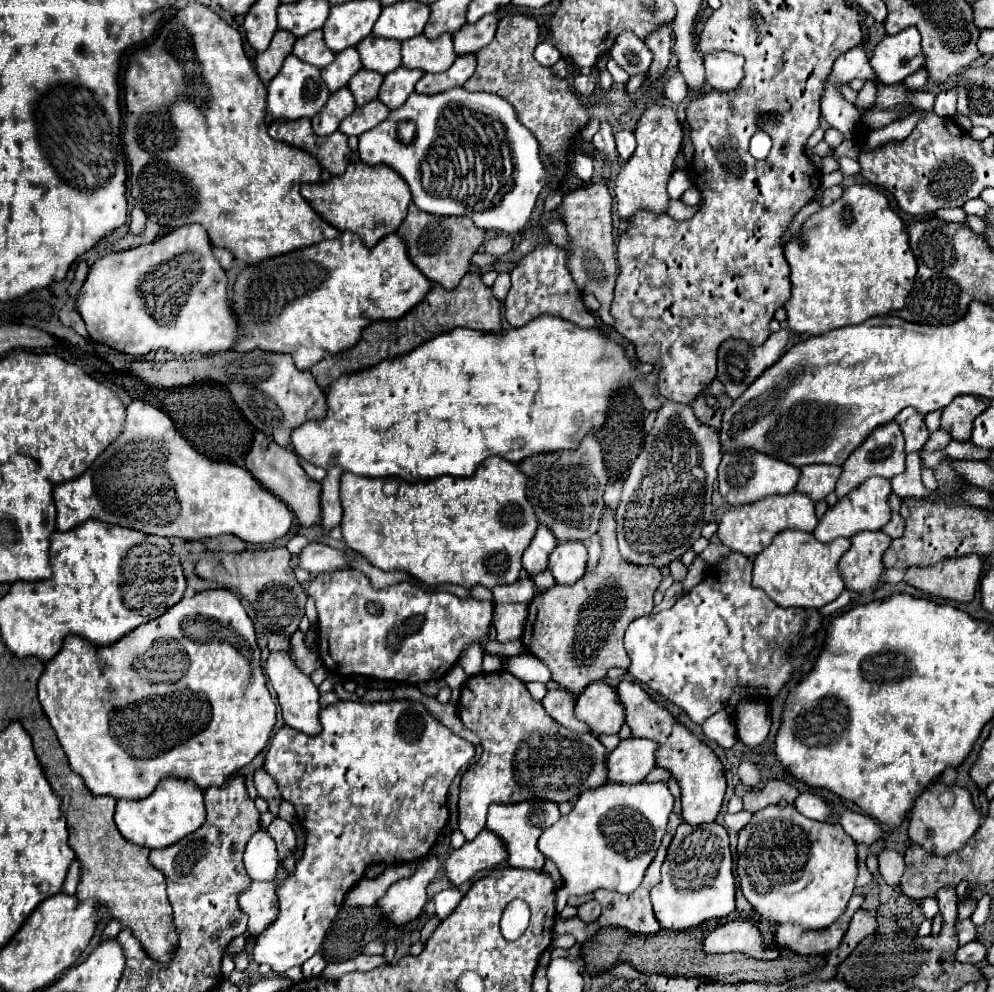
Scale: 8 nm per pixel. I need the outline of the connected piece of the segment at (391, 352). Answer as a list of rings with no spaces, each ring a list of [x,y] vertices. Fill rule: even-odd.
[[[468,272],[460,284],[452,290],[446,290],[440,284],[432,284],[432,288],[428,290],[428,294],[424,296],[424,300],[420,304],[416,304],[408,314],[404,314],[398,320],[378,320],[368,324],[362,330],[362,338],[348,350],[342,350],[338,354],[326,356],[320,362],[316,362],[310,372],[316,378],[316,382],[328,390],[330,382],[334,382],[338,376],[342,374],[352,374],[356,370],[374,366],[382,360],[388,358],[396,358],[404,352],[414,350],[416,346],[420,346],[422,342],[426,342],[428,338],[442,334],[444,330],[452,330],[458,326],[464,328],[472,328],[472,330],[480,330],[480,332],[498,332],[500,330],[500,302],[494,298],[492,290],[488,286],[484,286],[482,278],[478,272]]]

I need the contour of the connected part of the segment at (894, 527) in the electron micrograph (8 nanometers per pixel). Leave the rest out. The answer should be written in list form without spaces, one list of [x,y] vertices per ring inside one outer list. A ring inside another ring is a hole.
[[[892,514],[890,522],[882,528],[882,532],[884,532],[884,534],[888,534],[890,538],[900,538],[902,530],[904,530],[904,520],[902,520],[902,516],[900,516],[900,514]]]

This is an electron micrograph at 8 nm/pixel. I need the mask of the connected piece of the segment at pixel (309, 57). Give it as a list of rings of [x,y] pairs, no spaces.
[[[314,30],[302,38],[296,40],[294,44],[294,50],[292,54],[296,58],[300,58],[302,62],[308,62],[312,66],[318,66],[318,68],[324,68],[328,66],[328,62],[332,62],[334,54],[332,50],[328,50],[324,46],[324,40],[322,40],[322,30]]]

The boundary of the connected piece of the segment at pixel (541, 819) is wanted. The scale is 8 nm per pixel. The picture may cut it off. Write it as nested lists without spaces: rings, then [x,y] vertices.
[[[534,800],[534,802],[520,802],[520,804],[492,804],[488,808],[486,828],[502,840],[504,848],[508,850],[506,862],[512,868],[540,870],[544,866],[544,856],[540,854],[540,850],[536,846],[538,838],[540,838],[542,830],[552,826],[558,818],[560,818],[558,806],[548,800]]]

